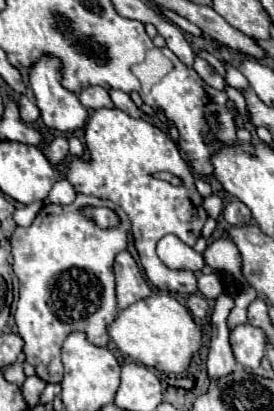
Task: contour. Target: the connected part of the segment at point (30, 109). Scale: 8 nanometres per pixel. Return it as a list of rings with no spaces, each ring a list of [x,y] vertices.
[[[25,94],[19,98],[19,112],[21,112],[23,122],[27,122],[27,124],[33,124],[39,118],[39,114],[41,114],[37,104],[33,102],[33,98],[29,98]]]

